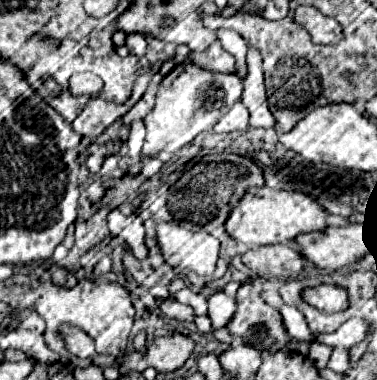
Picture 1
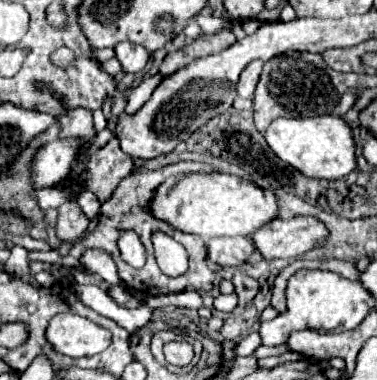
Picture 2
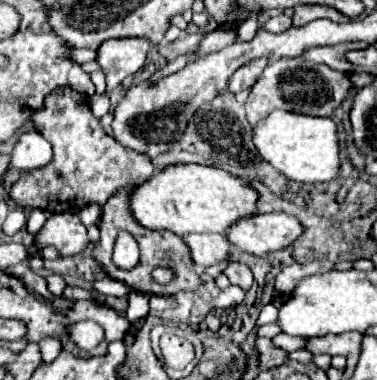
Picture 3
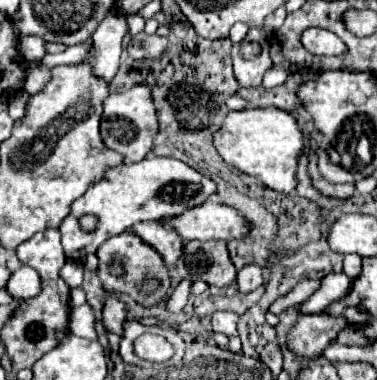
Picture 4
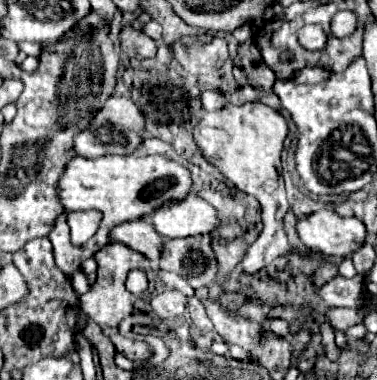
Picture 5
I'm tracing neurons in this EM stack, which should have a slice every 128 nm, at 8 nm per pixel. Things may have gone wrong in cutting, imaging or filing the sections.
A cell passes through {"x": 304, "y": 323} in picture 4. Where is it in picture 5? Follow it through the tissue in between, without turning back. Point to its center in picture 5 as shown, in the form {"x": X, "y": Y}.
{"x": 341, "y": 319}

